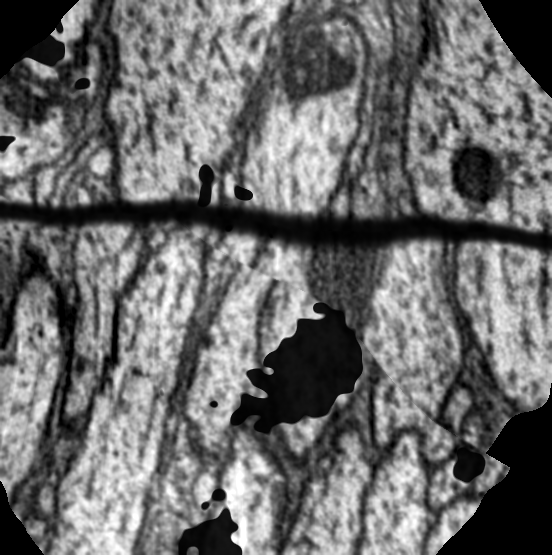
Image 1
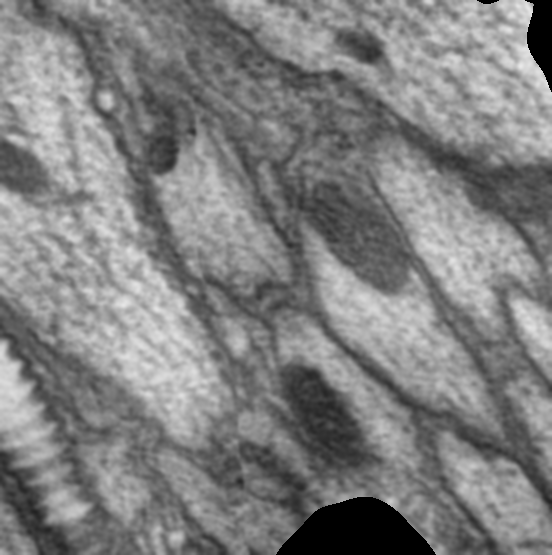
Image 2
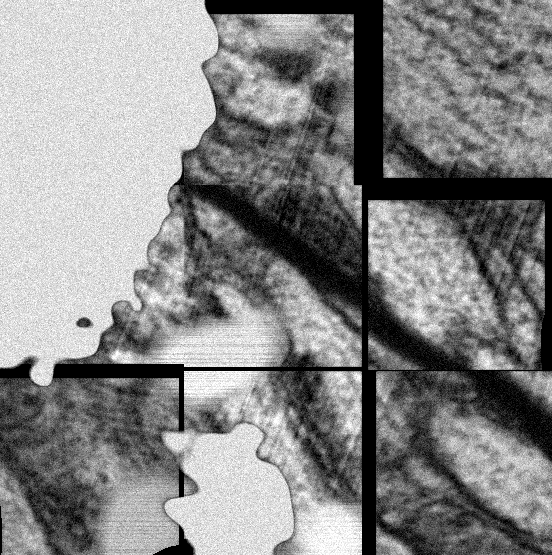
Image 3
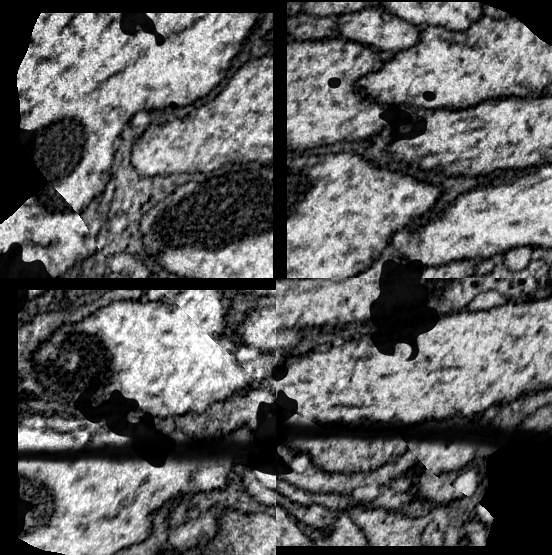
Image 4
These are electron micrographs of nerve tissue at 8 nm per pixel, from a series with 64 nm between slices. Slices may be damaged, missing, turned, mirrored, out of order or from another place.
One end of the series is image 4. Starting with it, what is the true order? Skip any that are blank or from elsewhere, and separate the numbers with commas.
4, 1, 3, 2

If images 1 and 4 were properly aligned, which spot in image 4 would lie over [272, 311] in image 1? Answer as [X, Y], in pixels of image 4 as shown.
[334, 275]

